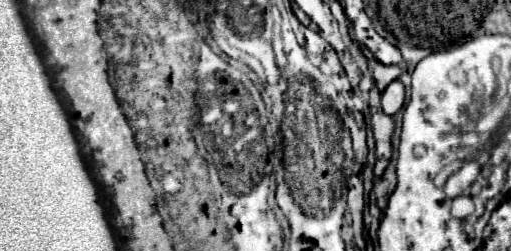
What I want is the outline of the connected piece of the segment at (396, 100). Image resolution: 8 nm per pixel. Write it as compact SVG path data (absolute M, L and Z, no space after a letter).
M393 81L389 83L389 87L383 91L381 95L381 107L387 115L395 115L405 101L405 87L401 81Z

